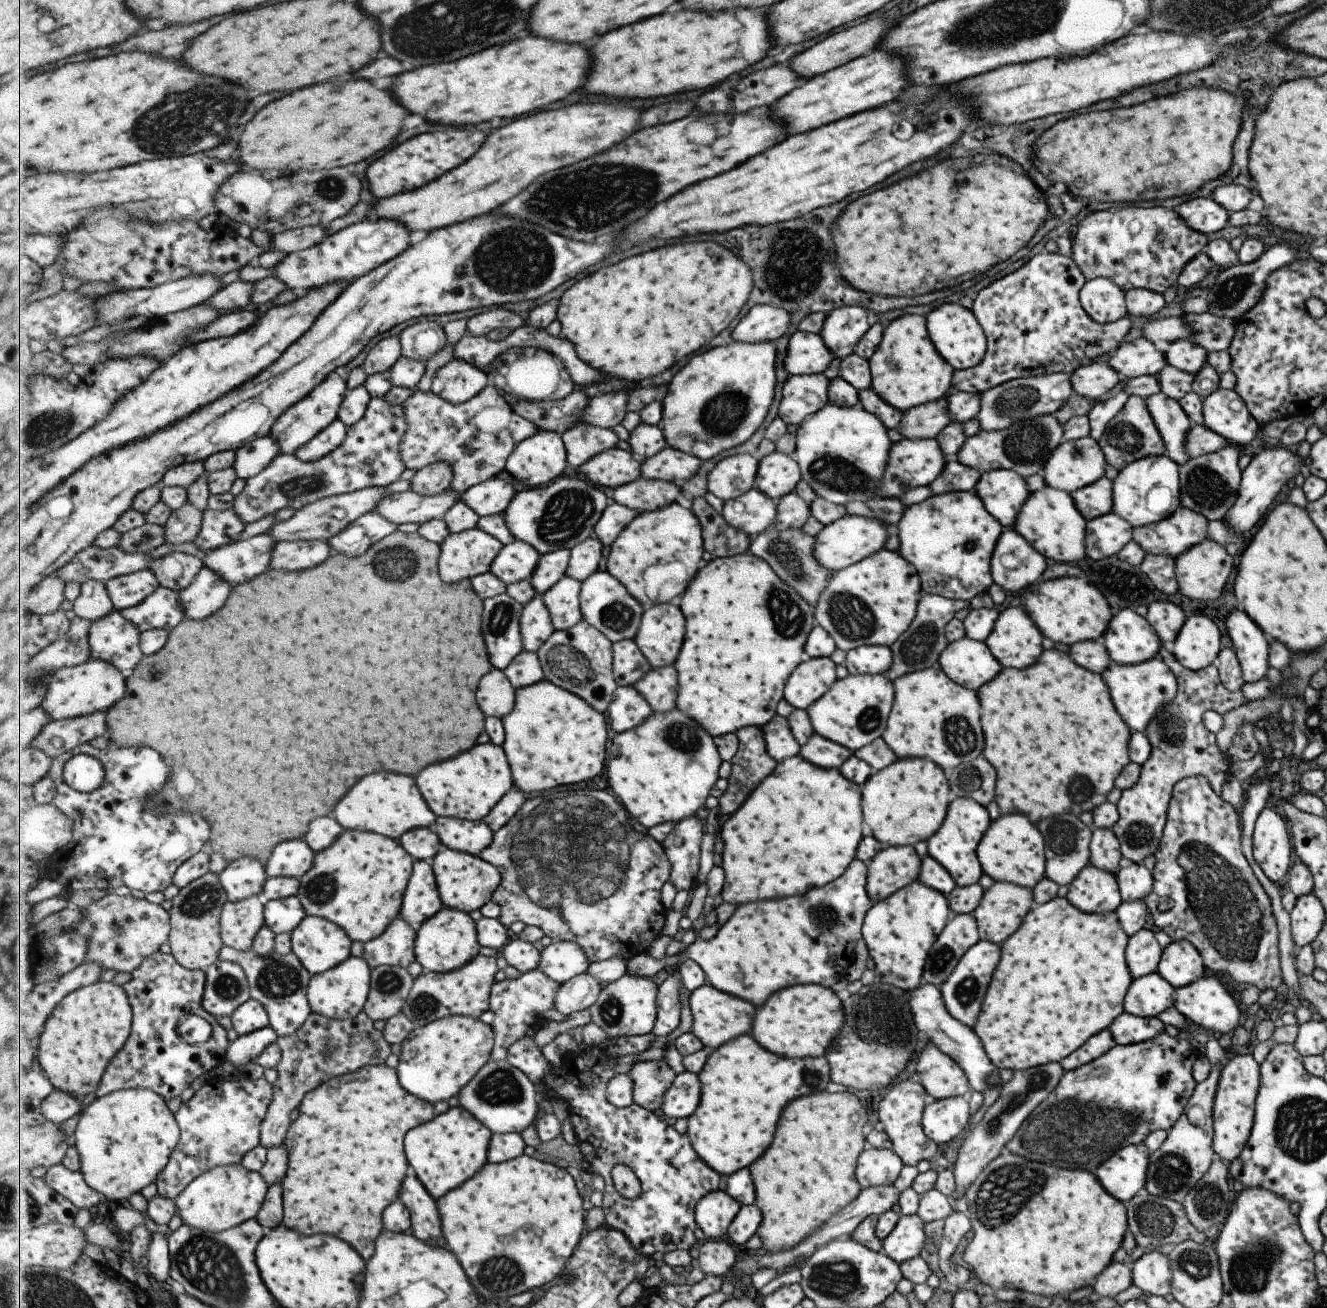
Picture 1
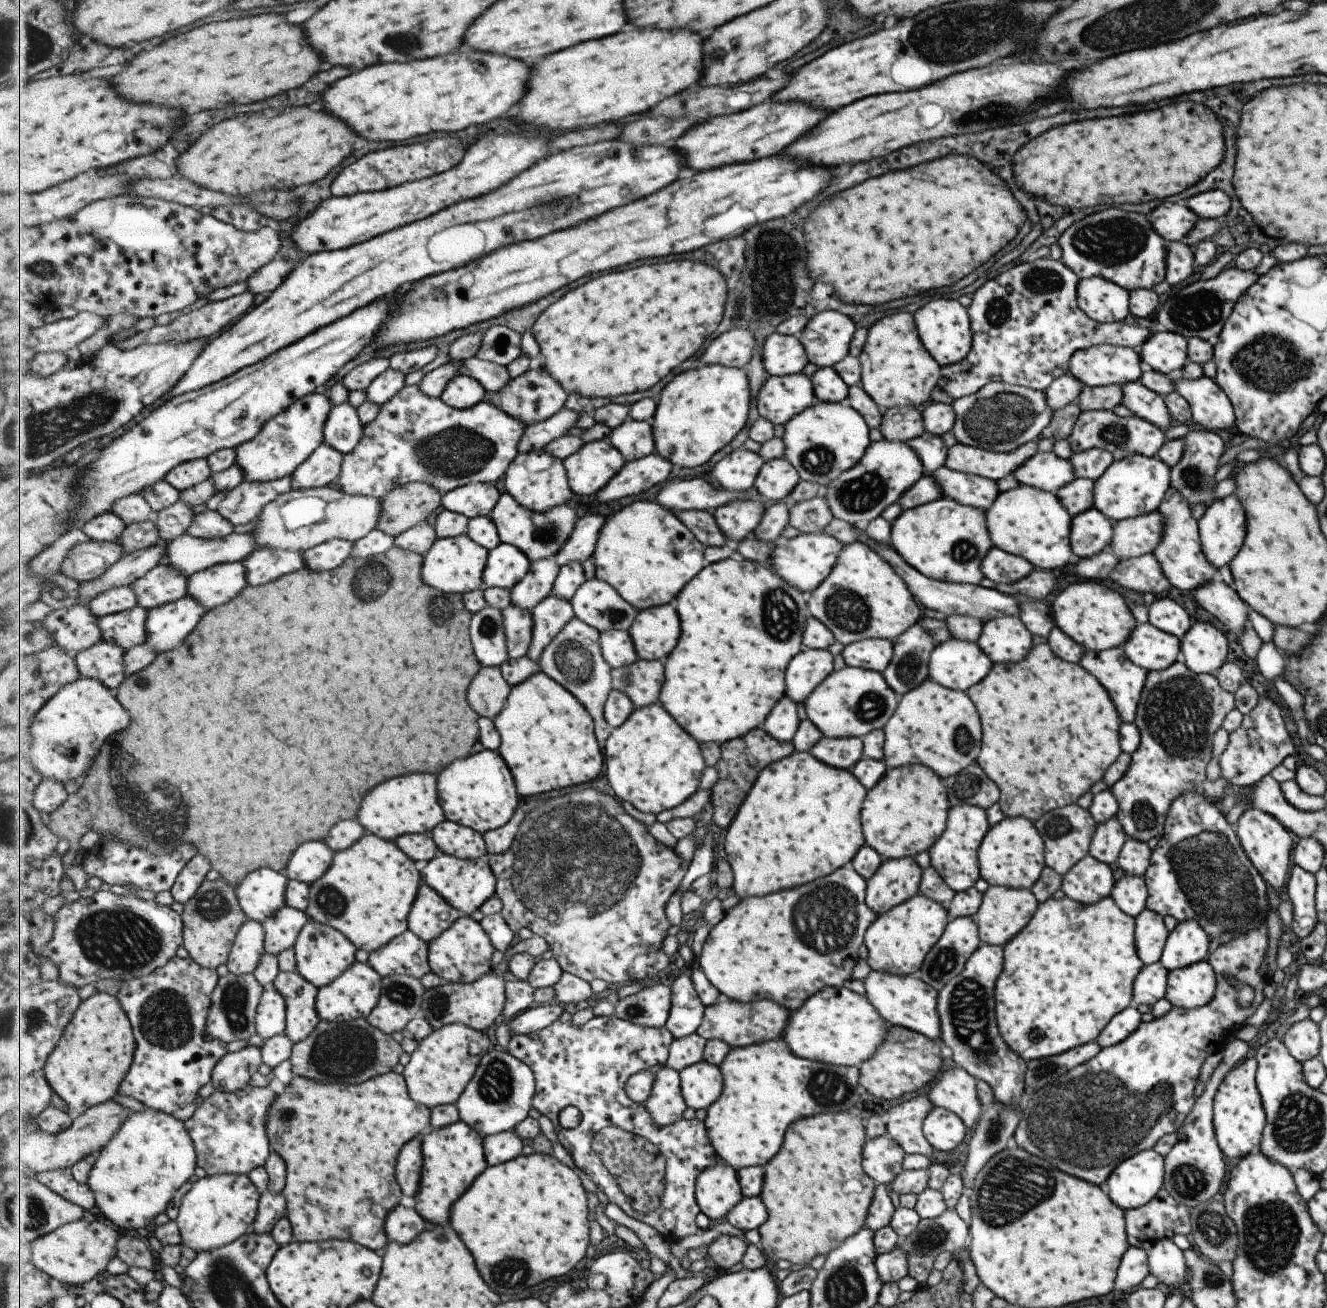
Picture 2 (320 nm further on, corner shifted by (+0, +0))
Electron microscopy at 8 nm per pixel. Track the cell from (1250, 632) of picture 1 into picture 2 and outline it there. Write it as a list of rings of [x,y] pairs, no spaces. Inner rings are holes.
[[[1213,578],[1208,583],[1188,592],[1205,612],[1213,614],[1227,630],[1239,635],[1247,625],[1249,608],[1239,595],[1220,580]]]

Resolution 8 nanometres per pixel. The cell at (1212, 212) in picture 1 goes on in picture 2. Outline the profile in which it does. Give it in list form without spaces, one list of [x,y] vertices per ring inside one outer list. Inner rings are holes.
[[[1161,202],[1155,210],[1147,213],[1146,217],[1153,230],[1167,243],[1181,241],[1199,219],[1185,205],[1169,202]]]

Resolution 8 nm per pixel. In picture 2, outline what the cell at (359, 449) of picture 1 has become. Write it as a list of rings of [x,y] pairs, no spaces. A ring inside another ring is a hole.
[[[292,476],[266,483],[244,481],[226,493],[217,510],[235,526],[249,524],[272,500],[285,499],[285,494],[293,490],[292,482]]]

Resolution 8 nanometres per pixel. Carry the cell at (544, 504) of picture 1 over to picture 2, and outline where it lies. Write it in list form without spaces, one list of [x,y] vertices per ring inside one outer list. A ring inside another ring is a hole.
[[[503,493],[497,506],[491,511],[491,520],[497,525],[503,543],[520,548],[532,561],[555,556],[575,531],[577,510],[566,504],[546,513],[538,513],[525,508],[511,493]]]

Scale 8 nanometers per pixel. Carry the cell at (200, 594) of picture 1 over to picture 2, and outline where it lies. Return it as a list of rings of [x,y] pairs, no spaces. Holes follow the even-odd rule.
[[[185,596],[178,601],[148,612],[147,643],[157,654],[179,648],[197,628],[205,607],[196,598]]]

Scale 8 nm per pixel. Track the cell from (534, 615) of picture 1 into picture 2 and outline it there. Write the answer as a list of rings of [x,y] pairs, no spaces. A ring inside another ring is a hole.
[[[512,604],[503,612],[509,656],[511,659],[520,659],[529,653],[529,649],[532,646],[535,626],[532,611]]]

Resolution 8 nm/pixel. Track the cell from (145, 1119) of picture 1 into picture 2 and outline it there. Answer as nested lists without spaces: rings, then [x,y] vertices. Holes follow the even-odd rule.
[[[149,1108],[143,1112],[133,1113],[97,1157],[88,1182],[96,1193],[97,1213],[123,1230],[151,1229],[153,1220],[169,1208],[177,1190],[191,1180],[198,1166],[196,1144],[186,1124],[173,1118],[169,1113]]]

